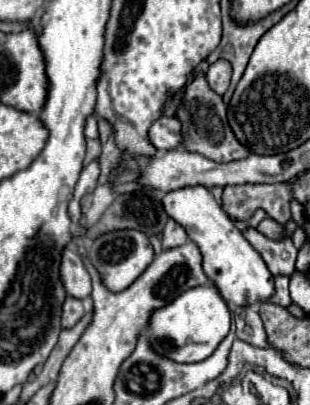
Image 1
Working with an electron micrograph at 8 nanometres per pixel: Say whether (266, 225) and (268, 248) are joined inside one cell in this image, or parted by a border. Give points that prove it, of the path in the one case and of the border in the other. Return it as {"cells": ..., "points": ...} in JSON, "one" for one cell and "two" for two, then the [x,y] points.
{"cells":"two","points":[[257,228],[257,230],[260,233],[262,233],[262,235],[266,235],[266,237],[269,237],[270,239],[282,240],[288,237]]}

